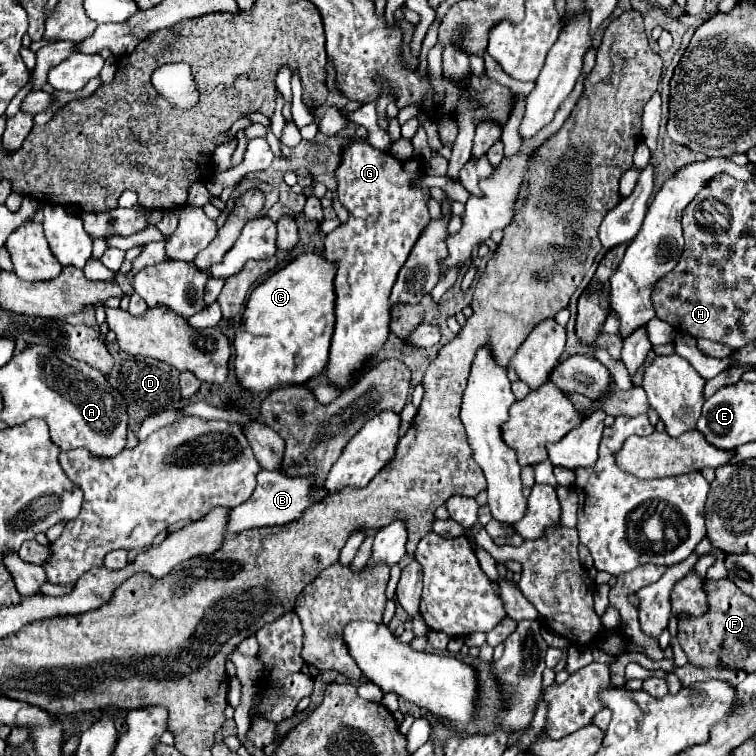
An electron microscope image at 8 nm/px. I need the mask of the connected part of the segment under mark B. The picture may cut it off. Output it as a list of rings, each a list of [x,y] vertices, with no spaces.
[[[261,471],[257,475],[257,489],[253,491],[251,499],[241,503],[239,507],[233,507],[229,513],[227,533],[241,533],[253,527],[269,527],[269,525],[287,525],[293,523],[307,511],[307,507],[313,507],[319,503],[319,499],[325,499],[329,495],[327,487],[315,483],[315,477],[287,477],[279,471]]]

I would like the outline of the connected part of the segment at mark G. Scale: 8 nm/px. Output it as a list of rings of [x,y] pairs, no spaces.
[[[355,141],[349,143],[343,151],[343,161],[339,169],[335,171],[337,175],[337,197],[339,201],[347,207],[349,219],[347,223],[339,225],[335,231],[331,231],[325,237],[325,251],[323,255],[337,265],[337,275],[335,275],[335,333],[331,339],[331,349],[329,349],[329,363],[327,363],[327,379],[335,389],[347,389],[353,379],[365,369],[369,359],[377,355],[377,351],[383,347],[389,335],[389,293],[391,287],[397,279],[399,269],[403,267],[407,255],[411,253],[419,233],[423,227],[429,223],[429,209],[427,209],[427,199],[429,191],[427,189],[413,189],[409,185],[411,179],[421,179],[425,177],[425,165],[417,159],[407,159],[399,161],[387,151],[379,151],[371,147],[367,141]]]

